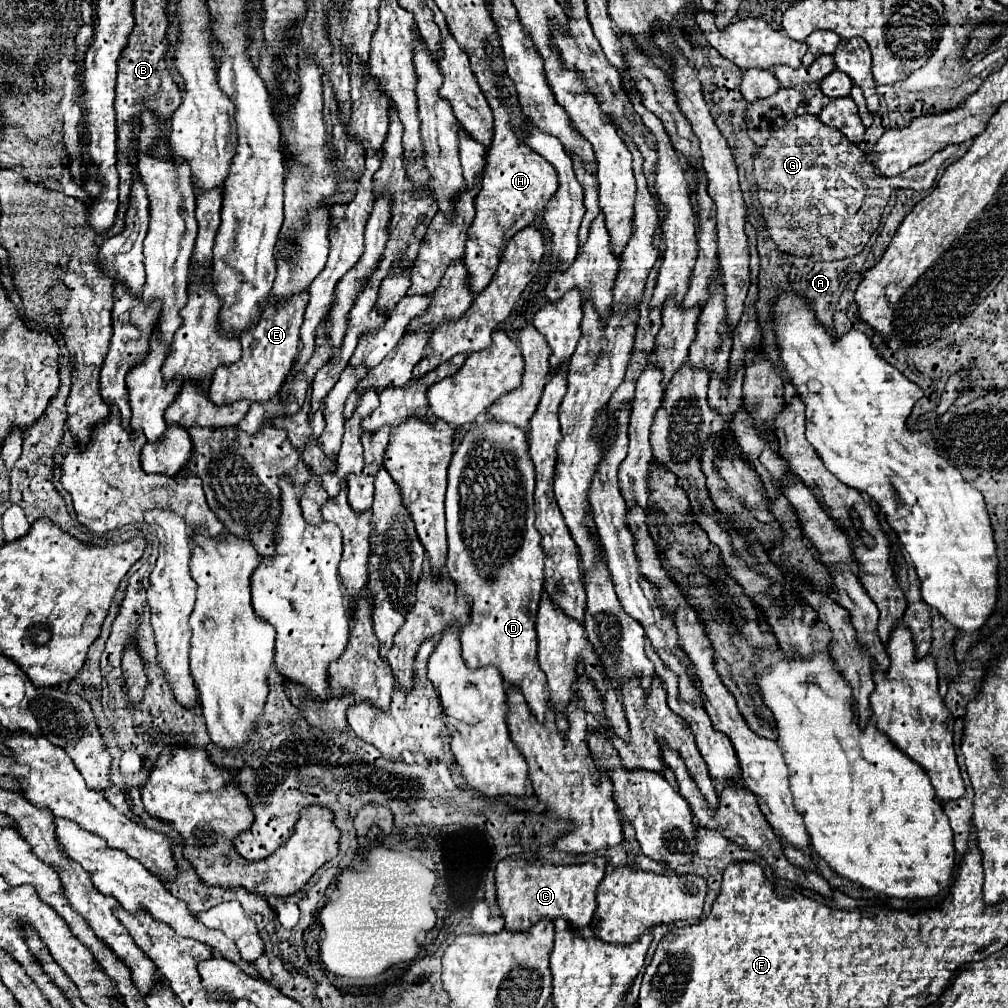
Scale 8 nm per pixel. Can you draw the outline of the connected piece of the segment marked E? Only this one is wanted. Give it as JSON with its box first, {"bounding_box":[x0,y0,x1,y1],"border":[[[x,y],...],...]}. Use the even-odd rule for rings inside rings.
{"bounding_box":[210,291,308,405],"border":[[[308,291],[298,293],[296,297],[288,297],[288,305],[272,305],[272,299],[268,299],[268,305],[264,305],[264,317],[256,323],[256,329],[248,329],[242,341],[242,357],[232,365],[220,365],[216,369],[212,383],[210,383],[210,399],[216,405],[234,403],[238,399],[248,401],[268,401],[278,395],[280,387],[284,385],[298,353],[298,333],[304,317],[304,309],[308,303]],[[268,359],[268,361],[266,361]]]}

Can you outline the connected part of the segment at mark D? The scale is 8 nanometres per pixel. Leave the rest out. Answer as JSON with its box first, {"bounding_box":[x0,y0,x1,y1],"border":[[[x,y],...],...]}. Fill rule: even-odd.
{"bounding_box":[446,417,548,721],"border":[[[478,417],[448,467],[446,569],[458,585],[458,595],[472,597],[470,623],[460,631],[466,665],[498,667],[508,685],[520,687],[538,721],[544,721],[548,689],[538,667],[534,629],[544,585],[544,551],[534,527],[534,483],[524,429]]]}

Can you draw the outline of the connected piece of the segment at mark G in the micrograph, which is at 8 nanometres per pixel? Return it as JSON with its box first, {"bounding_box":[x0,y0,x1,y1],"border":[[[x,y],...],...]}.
{"bounding_box":[754,115,958,261],"border":[[[816,115],[794,117],[784,127],[776,129],[772,137],[768,137],[768,141],[754,159],[758,201],[762,205],[762,217],[768,227],[768,233],[776,247],[780,247],[788,255],[816,257],[816,261],[836,261],[854,257],[862,253],[870,235],[878,229],[890,193],[894,189],[928,191],[934,185],[940,165],[956,151],[958,145],[948,145],[944,151],[938,151],[922,165],[914,165],[906,173],[900,173],[896,177],[884,177],[874,173],[872,163],[866,161],[866,153],[858,145],[852,145],[838,129],[822,125]]]}

